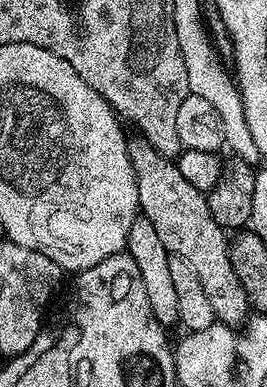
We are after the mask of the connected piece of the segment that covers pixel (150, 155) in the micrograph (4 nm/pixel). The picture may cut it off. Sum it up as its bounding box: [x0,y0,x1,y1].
[127,135,249,327]

